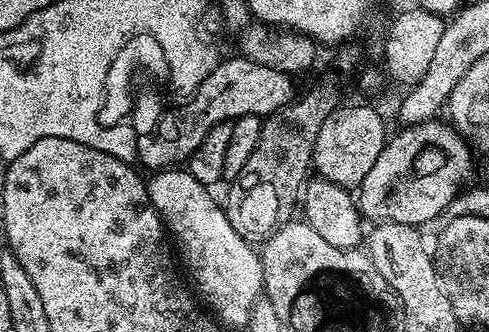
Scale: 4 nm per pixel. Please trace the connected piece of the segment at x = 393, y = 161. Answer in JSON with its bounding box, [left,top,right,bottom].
[358,120,473,228]

